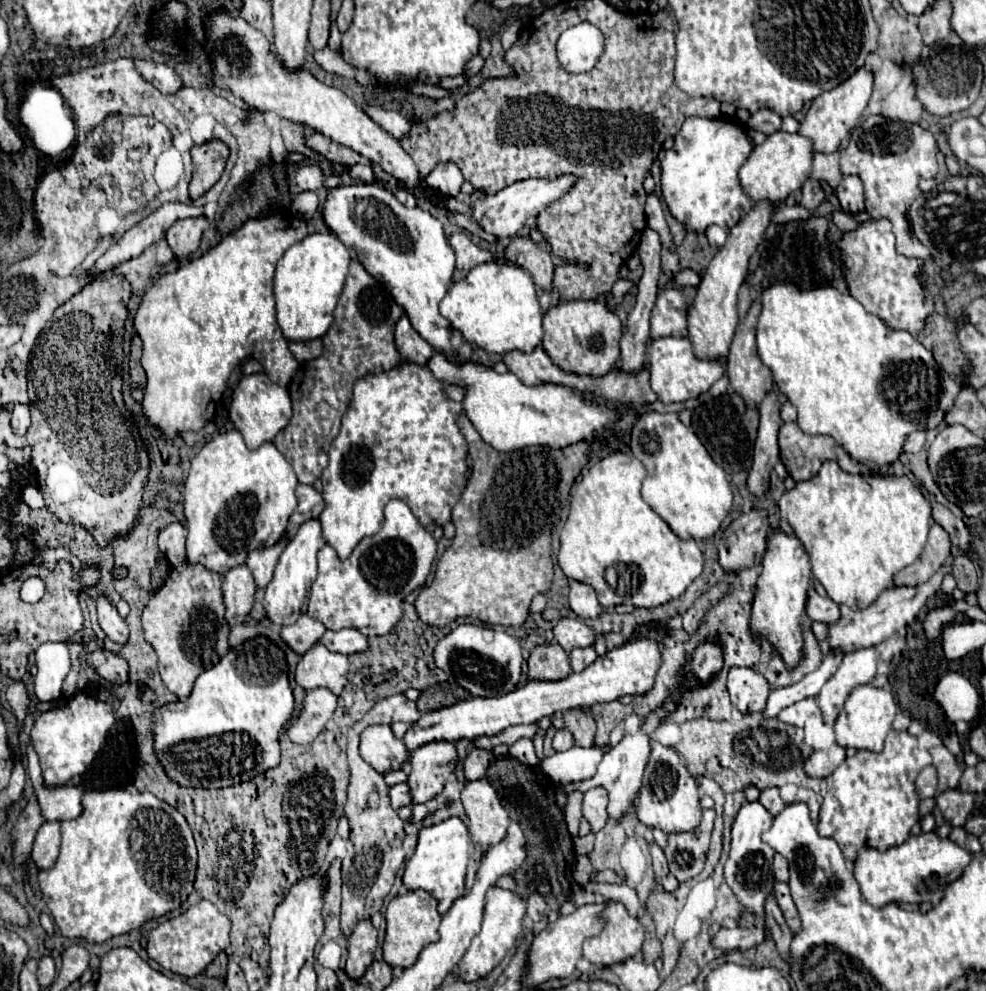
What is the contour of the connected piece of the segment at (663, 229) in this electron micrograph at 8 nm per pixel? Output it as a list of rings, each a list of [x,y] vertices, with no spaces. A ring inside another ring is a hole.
[[[649,194],[647,196],[647,204],[645,204],[645,214],[647,214],[647,224],[651,228],[657,228],[659,236],[661,236],[661,242],[665,248],[669,250],[675,250],[673,242],[671,242],[671,234],[669,234],[669,228],[665,224],[665,218],[663,218],[663,210],[661,210],[661,202],[655,194]]]

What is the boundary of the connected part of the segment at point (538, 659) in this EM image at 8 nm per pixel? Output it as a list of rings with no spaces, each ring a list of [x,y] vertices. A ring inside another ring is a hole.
[[[559,644],[537,646],[527,660],[527,674],[531,680],[555,682],[571,674],[569,654]]]

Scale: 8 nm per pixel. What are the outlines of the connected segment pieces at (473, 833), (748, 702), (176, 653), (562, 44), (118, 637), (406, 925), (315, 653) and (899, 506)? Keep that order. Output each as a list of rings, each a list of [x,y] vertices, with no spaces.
[[[487,780],[467,782],[461,794],[461,802],[469,816],[469,838],[485,854],[489,846],[505,838],[509,816]]]
[[[731,668],[727,676],[731,702],[741,712],[763,712],[771,692],[767,680],[751,668]]]
[[[173,522],[159,532],[159,550],[167,554],[171,574],[149,598],[141,614],[145,640],[153,646],[159,658],[159,674],[169,692],[179,700],[185,700],[191,694],[193,682],[203,670],[217,664],[229,652],[229,624],[225,624],[223,616],[221,576],[209,572],[201,564],[189,564],[185,560],[185,536],[187,528],[181,522]]]
[[[581,22],[567,28],[557,40],[557,60],[565,72],[581,74],[591,70],[603,54],[603,34],[597,26]]]
[[[99,596],[95,604],[97,604],[97,614],[99,614],[99,626],[103,628],[107,638],[111,638],[117,644],[125,644],[129,640],[129,628],[125,620],[117,614],[115,606],[105,596]]]
[[[409,890],[395,896],[385,910],[387,934],[383,944],[383,960],[393,968],[409,968],[421,950],[437,940],[437,928],[441,924],[441,914],[437,912],[437,900],[425,890]]]
[[[321,642],[313,644],[297,664],[295,682],[305,690],[329,688],[331,692],[341,694],[347,684],[349,660],[343,654],[329,652]]]
[[[827,460],[823,462],[819,474],[811,480],[801,480],[795,484],[793,490],[787,490],[781,500],[779,500],[779,512],[781,512],[781,518],[785,518],[789,522],[789,526],[793,528],[795,536],[803,542],[807,554],[809,554],[809,560],[811,560],[811,574],[821,582],[821,586],[827,590],[827,596],[837,602],[837,604],[845,604],[849,608],[867,608],[873,600],[877,600],[877,596],[885,590],[885,588],[891,588],[891,582],[893,582],[893,576],[897,572],[901,572],[905,566],[913,564],[913,560],[917,560],[917,556],[923,552],[923,546],[925,546],[925,540],[927,540],[927,532],[929,532],[929,520],[931,520],[931,504],[927,502],[927,498],[921,494],[921,490],[917,488],[917,482],[909,476],[909,474],[897,474],[893,472],[893,464],[887,466],[889,470],[887,472],[877,472],[877,474],[849,474],[845,472],[835,460]]]

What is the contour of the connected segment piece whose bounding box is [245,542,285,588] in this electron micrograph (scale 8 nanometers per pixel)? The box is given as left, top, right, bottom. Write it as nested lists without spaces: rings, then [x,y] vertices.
[[[279,542],[271,548],[259,548],[259,550],[249,552],[245,564],[251,570],[257,588],[265,588],[271,582],[273,568],[275,568],[281,552],[283,552],[283,546],[285,546],[285,542]]]

